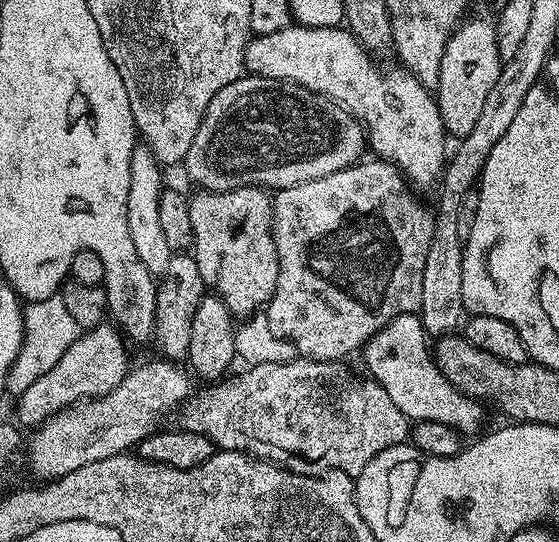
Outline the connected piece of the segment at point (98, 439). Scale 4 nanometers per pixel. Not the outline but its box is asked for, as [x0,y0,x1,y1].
[26,361,189,481]

